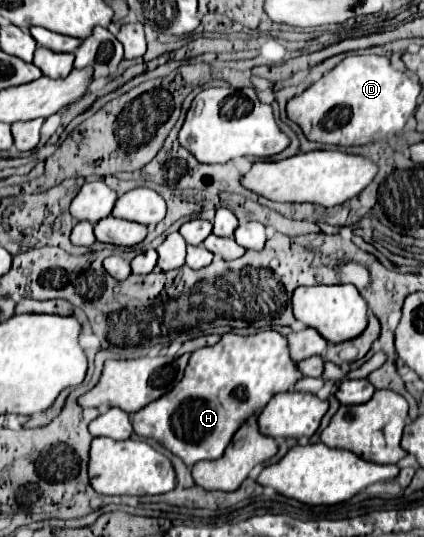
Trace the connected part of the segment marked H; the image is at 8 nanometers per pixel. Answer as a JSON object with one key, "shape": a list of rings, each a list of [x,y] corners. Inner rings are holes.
{"shape":[[[273,329],[248,337],[226,333],[212,345],[190,355],[188,369],[176,389],[132,413],[136,435],[162,443],[170,453],[180,457],[188,467],[204,459],[222,457],[232,435],[276,393],[288,391],[304,375],[288,355],[286,337]]]}

